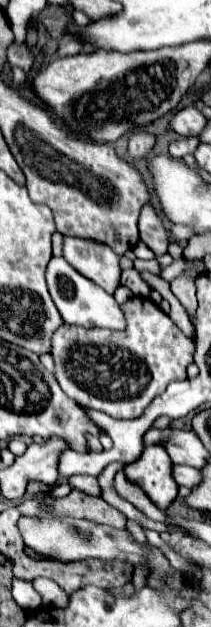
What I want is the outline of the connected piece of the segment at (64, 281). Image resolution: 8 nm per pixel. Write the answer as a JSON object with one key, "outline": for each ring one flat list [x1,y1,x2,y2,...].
{"outline":[[62,256,50,260,48,272,46,272,46,282,48,282,50,296,66,324,76,324,76,326,84,326,84,328,110,328,110,330,126,328,124,314,122,314,118,302,114,300,114,296,108,294,106,290,102,290,98,284,84,278,82,274,78,274]]}

